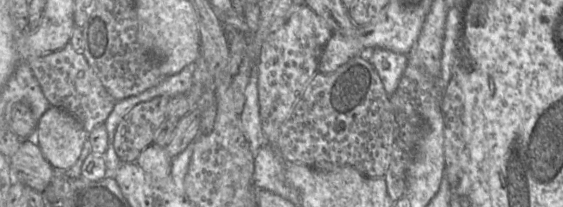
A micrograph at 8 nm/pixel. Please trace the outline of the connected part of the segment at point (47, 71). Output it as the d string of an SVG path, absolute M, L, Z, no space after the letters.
M69 43L62 49L23 62L30 67L49 104L73 115L88 133L106 121L117 102L107 92L83 54Z

